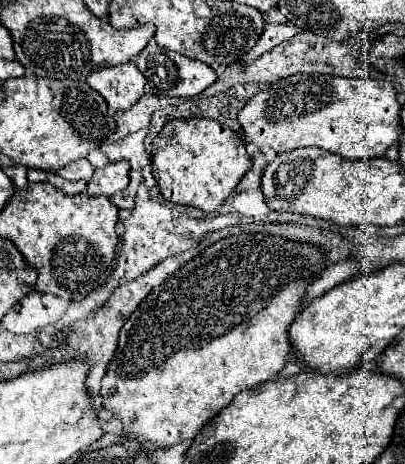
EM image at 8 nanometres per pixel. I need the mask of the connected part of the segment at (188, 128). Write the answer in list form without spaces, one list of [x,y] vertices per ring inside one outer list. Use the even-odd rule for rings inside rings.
[[[173,119],[169,121],[161,133],[153,139],[153,151],[151,151],[151,171],[157,181],[157,187],[161,195],[167,201],[173,201],[177,205],[189,205],[197,207],[201,211],[213,213],[217,207],[233,193],[233,189],[239,185],[241,177],[249,171],[251,157],[245,151],[245,141],[237,137],[227,125],[221,125],[213,119]]]

